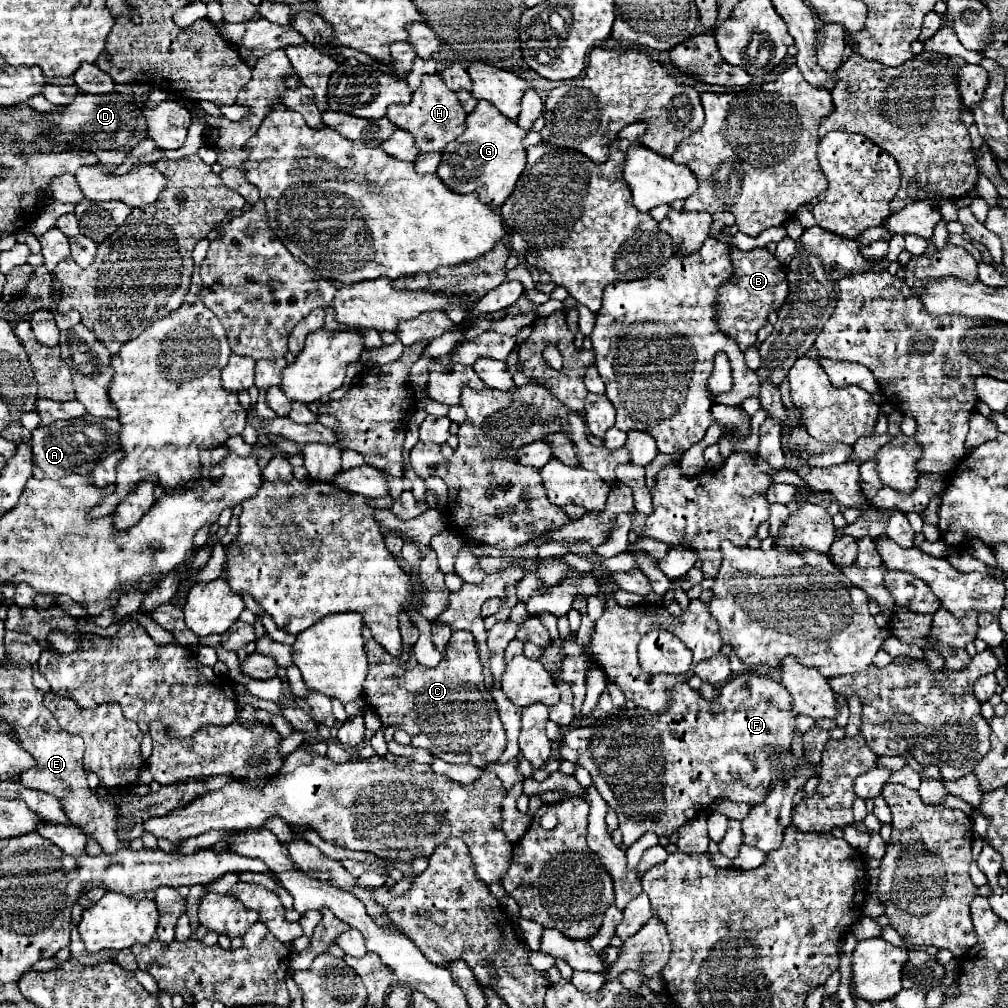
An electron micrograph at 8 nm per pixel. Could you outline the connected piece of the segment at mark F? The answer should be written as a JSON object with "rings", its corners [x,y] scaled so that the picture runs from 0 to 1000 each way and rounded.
{"rings":[[[734,669],[718,677],[718,683],[712,685],[708,694],[698,694],[683,679],[669,681],[665,690],[667,694],[661,706],[647,708],[635,702],[613,702],[601,712],[595,712],[593,718],[569,722],[558,730],[556,750],[563,756],[573,756],[585,766],[589,780],[613,808],[619,841],[642,824],[651,829],[667,829],[677,815],[690,812],[712,792],[724,792],[726,796],[744,800],[758,796],[758,788],[766,782],[766,760],[770,758],[766,744],[784,744],[786,732],[792,726],[782,685],[752,669]]]}

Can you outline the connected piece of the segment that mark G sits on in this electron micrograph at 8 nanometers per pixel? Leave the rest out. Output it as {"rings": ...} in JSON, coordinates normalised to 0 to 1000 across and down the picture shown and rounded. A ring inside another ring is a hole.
{"rings":[[[474,99],[470,111],[462,117],[462,131],[440,147],[435,177],[446,188],[452,188],[456,192],[472,188],[476,200],[494,206],[506,194],[512,179],[522,165],[522,149],[518,145],[520,137],[522,131],[516,129],[510,119],[500,117],[488,103]]]}

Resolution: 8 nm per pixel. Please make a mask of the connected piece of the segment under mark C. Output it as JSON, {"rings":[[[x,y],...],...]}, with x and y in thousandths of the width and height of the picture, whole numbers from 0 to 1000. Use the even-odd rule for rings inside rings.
{"rings":[[[462,625],[450,627],[444,649],[433,663],[413,661],[409,665],[397,665],[395,657],[401,658],[406,653],[402,641],[396,653],[389,653],[370,633],[362,639],[362,647],[365,649],[365,673],[361,677],[361,692],[369,702],[373,702],[381,718],[395,718],[399,724],[403,724],[409,730],[409,740],[429,744],[431,750],[446,758],[478,760],[480,756],[492,756],[498,750],[502,742],[502,726],[498,722],[498,714],[488,688],[480,681],[478,655],[468,629],[464,629]],[[391,669],[397,671],[395,677],[391,675]]]}

